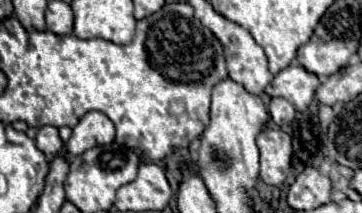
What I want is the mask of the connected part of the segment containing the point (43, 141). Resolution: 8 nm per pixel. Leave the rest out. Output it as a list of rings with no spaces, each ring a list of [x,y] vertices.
[[[40,127],[38,137],[36,137],[36,147],[48,157],[58,155],[62,151],[62,147],[64,147],[64,143],[62,143],[62,139],[58,135],[58,129],[56,127]]]

